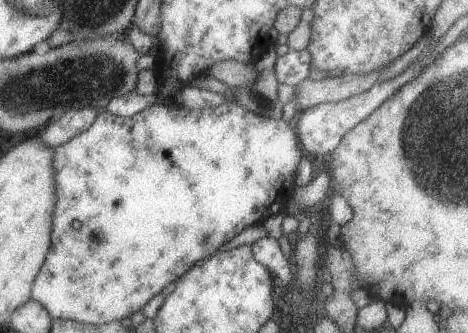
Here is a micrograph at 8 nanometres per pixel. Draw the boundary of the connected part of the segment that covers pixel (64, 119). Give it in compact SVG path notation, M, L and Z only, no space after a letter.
M85 107L80 109L66 110L55 120L50 121L39 129L41 140L49 148L57 148L60 144L83 134L91 128L100 111L97 108Z

